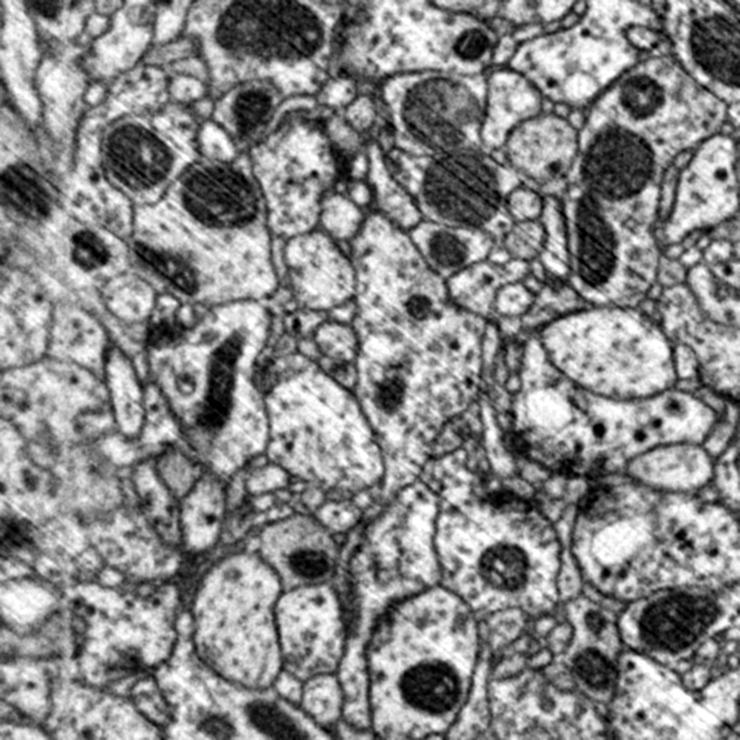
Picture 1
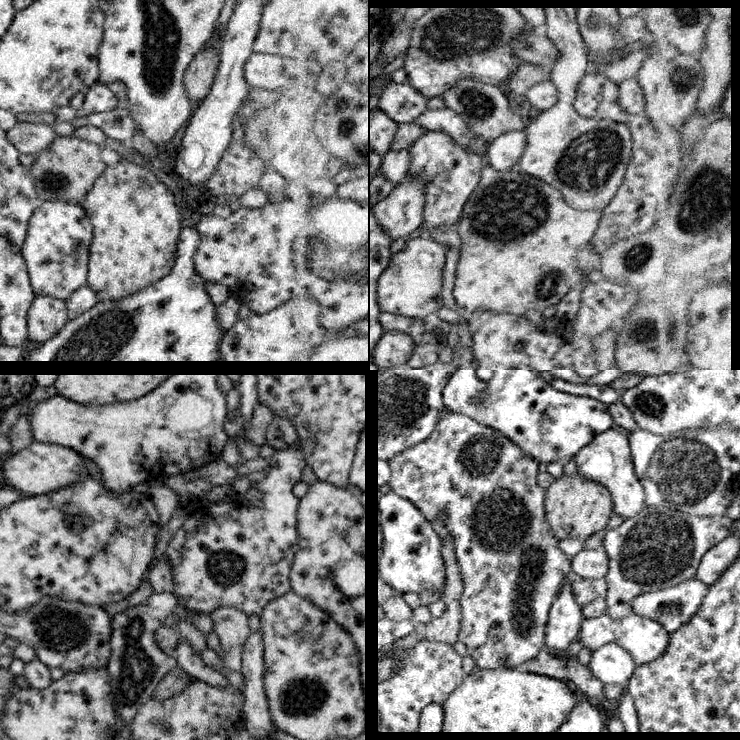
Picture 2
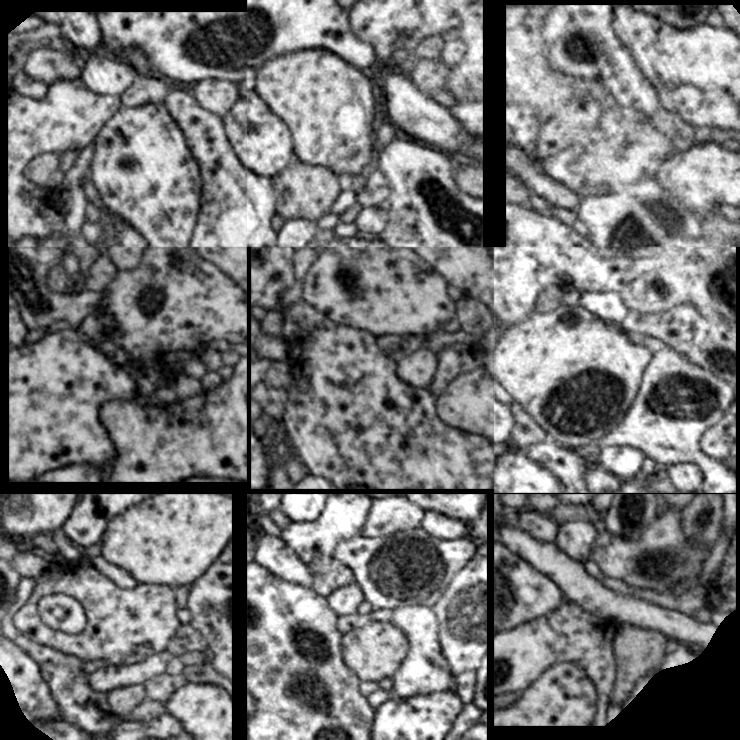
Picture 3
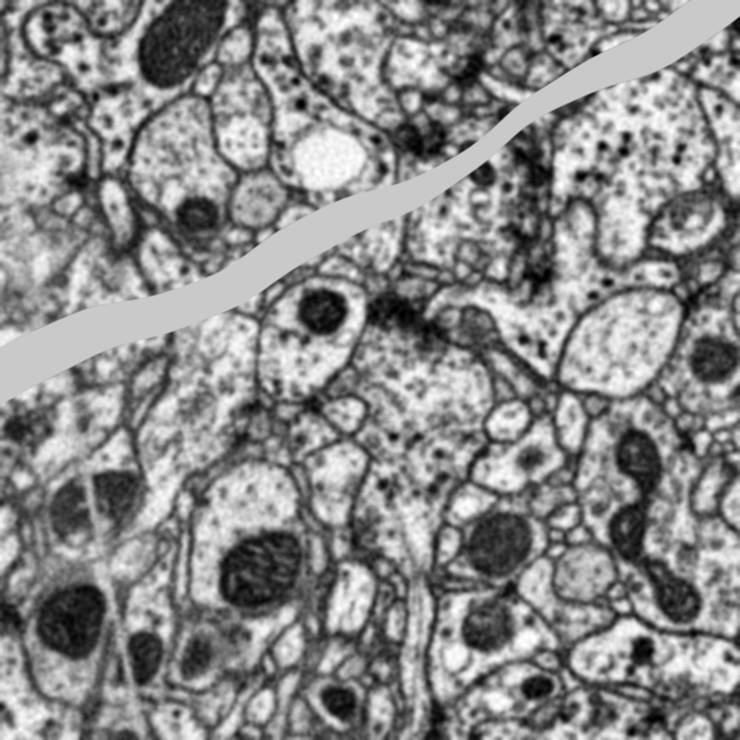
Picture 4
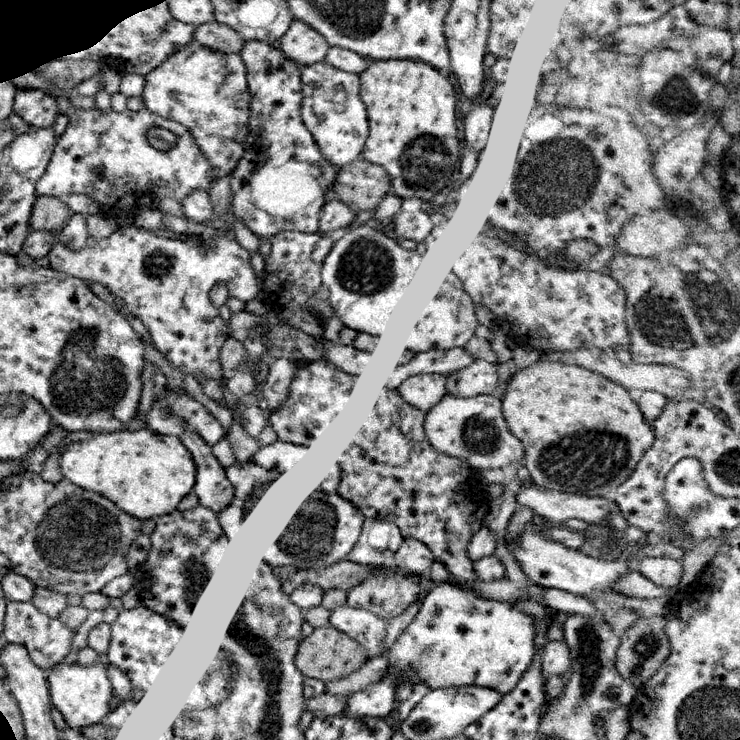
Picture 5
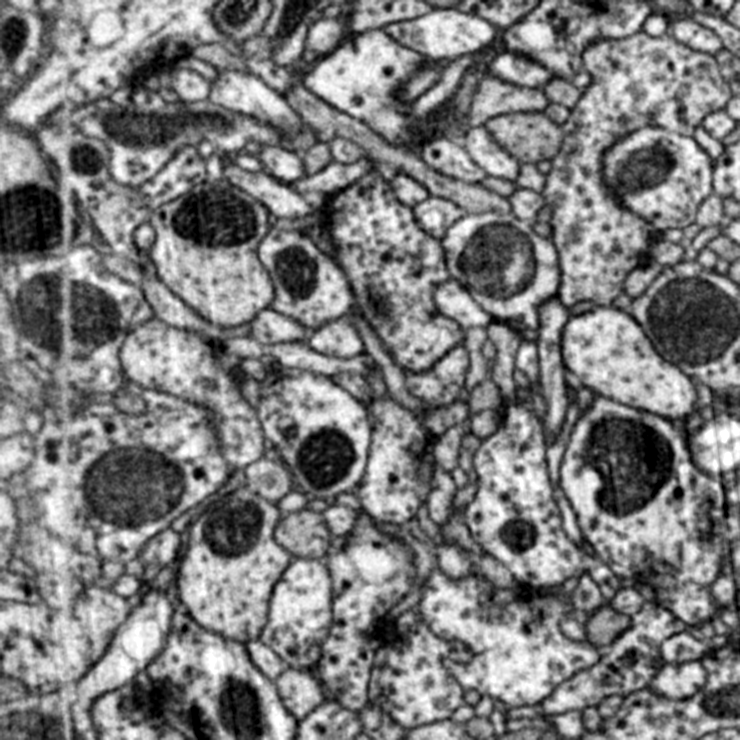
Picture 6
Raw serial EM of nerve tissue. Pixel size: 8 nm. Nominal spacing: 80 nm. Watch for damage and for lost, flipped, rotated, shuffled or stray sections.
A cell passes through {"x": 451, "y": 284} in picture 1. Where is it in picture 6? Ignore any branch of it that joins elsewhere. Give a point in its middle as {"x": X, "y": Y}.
{"x": 512, "y": 272}

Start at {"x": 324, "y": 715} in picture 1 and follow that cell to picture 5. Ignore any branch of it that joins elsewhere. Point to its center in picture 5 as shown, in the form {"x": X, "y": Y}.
{"x": 300, "y": 45}

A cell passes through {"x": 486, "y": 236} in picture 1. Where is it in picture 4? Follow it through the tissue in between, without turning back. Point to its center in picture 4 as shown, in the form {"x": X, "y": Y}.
{"x": 468, "y": 501}

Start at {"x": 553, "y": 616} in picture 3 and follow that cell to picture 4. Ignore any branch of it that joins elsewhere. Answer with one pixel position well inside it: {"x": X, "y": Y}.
{"x": 516, "y": 690}

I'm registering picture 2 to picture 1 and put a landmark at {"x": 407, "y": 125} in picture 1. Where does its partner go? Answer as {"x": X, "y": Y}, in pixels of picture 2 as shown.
{"x": 710, "y": 486}

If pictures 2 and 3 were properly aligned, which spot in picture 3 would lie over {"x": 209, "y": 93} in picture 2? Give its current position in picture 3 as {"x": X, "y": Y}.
{"x": 462, "y": 158}

